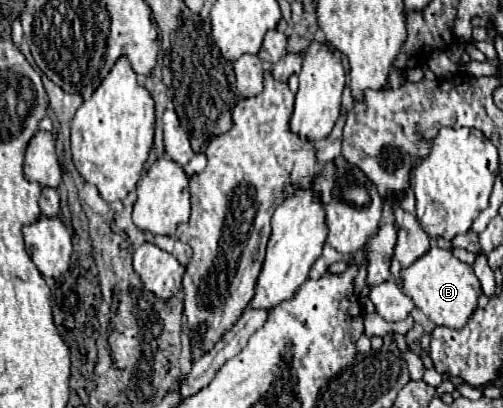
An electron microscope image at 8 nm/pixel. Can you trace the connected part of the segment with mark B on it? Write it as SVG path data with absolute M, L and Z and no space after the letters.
M432 242L430 250L418 258L412 266L400 270L402 278L402 290L416 308L420 308L436 326L446 326L446 328L462 328L470 314L474 312L478 304L478 296L482 292L480 282L476 280L476 274L472 272L472 266L460 262L450 250L442 250Z

